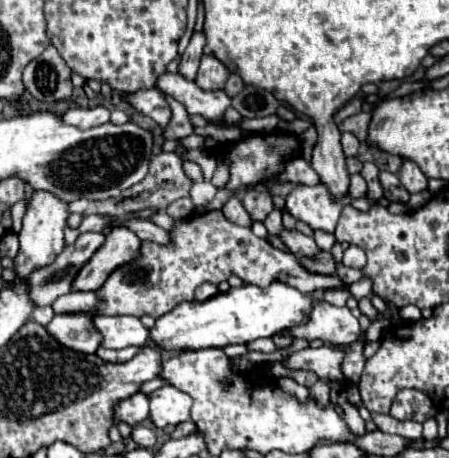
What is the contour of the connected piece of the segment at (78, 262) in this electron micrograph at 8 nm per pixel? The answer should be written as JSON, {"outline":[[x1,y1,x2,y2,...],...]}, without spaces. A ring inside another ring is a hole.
{"outline":[[86,232,74,244,64,246,52,266,44,266,44,270,36,270,32,278,28,278,32,286,32,302,36,306,52,304,58,296,68,294,72,290,74,276,78,274,80,266,92,258,92,254,102,246,104,234]]}

